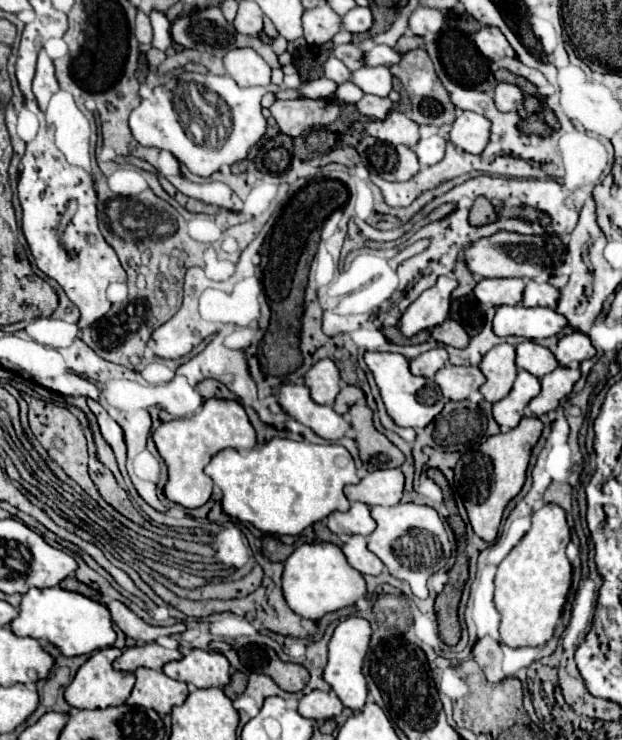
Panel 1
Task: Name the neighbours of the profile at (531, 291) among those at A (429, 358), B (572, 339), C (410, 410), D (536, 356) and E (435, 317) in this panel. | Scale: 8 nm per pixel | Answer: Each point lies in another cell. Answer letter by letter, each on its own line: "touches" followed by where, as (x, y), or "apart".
A: apart
B: apart
C: apart
D: apart
E: apart

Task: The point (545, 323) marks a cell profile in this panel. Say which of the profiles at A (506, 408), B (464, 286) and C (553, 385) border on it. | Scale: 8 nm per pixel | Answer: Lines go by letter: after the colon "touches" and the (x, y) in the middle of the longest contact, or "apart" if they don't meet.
A: apart
B: apart
C: apart

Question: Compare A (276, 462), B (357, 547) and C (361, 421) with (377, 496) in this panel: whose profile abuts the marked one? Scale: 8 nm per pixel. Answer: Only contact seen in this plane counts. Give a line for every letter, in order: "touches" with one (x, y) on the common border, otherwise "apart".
A: touches (348, 485)
B: apart
C: touches (383, 468)

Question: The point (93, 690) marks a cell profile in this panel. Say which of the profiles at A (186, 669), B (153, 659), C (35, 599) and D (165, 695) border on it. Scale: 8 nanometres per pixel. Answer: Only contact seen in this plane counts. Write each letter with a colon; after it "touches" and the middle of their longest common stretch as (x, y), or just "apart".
A: apart
B: touches (118, 669)
C: touches (101, 649)
D: touches (132, 687)

